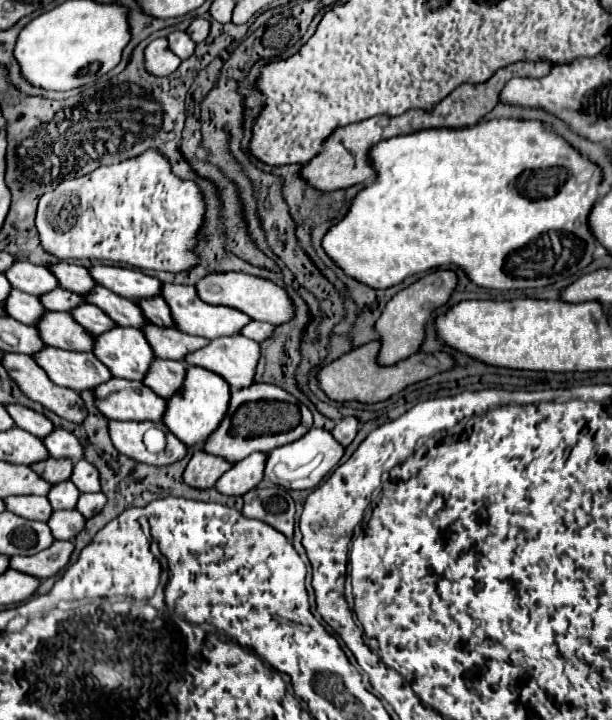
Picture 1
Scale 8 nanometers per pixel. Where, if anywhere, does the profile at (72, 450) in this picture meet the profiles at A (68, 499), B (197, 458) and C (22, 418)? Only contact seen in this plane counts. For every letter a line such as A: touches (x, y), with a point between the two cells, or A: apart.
A: apart
B: apart
C: touches (50, 433)

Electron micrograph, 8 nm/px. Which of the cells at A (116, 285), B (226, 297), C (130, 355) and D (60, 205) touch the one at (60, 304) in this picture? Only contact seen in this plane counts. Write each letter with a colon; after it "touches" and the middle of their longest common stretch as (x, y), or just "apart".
A: apart
B: apart
C: apart
D: apart

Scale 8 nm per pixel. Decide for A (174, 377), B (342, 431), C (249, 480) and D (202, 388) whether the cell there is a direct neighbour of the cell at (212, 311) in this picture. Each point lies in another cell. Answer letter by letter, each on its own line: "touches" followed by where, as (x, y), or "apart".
A: apart
B: apart
C: apart
D: apart

